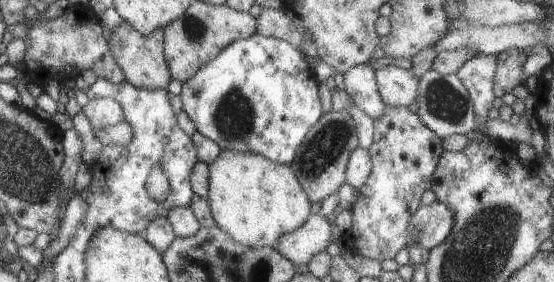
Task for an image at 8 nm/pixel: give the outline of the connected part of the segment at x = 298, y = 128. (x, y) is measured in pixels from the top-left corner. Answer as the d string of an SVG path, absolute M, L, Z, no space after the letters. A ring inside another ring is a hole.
M255 33L249 38L230 44L221 54L209 61L192 79L184 83L181 98L183 111L190 117L197 132L216 142L222 151L252 152L274 163L287 165L297 156L298 148L310 128L322 116L320 84L304 54L292 44L275 37Z

